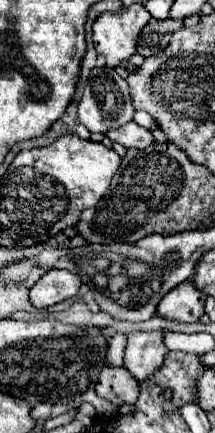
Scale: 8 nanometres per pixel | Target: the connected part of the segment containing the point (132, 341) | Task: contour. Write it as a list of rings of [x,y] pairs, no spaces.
[[[131,332],[127,336],[127,348],[123,366],[133,374],[135,380],[145,380],[163,364],[169,352],[163,344],[165,332]]]

